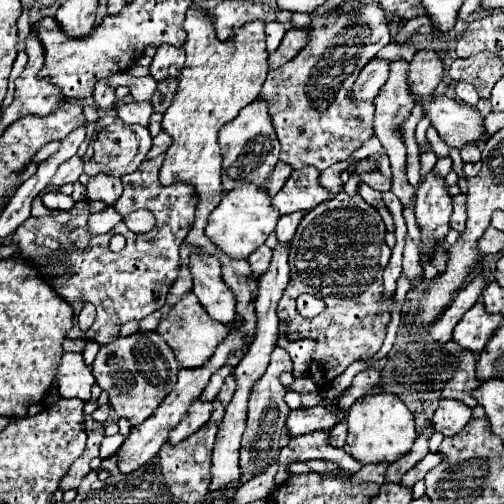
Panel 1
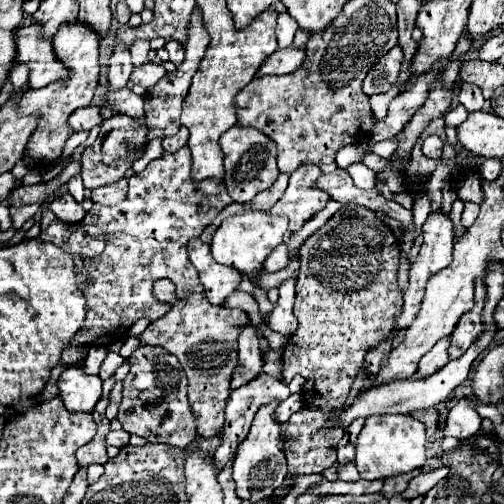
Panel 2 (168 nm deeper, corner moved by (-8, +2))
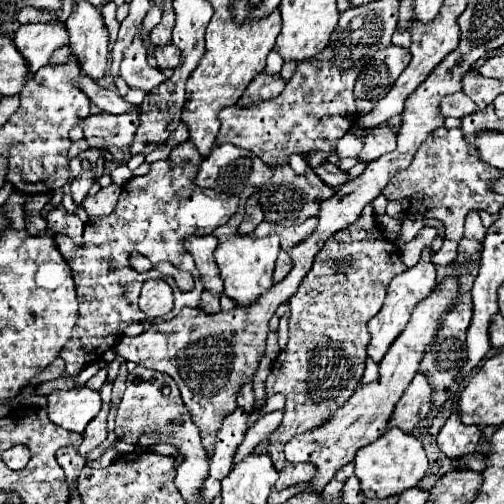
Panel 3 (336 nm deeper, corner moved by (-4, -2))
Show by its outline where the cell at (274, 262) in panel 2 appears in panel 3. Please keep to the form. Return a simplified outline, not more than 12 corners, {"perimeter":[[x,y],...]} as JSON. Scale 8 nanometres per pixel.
{"perimeter":[[280,252],[274,282],[280,282],[292,270],[292,258]]}

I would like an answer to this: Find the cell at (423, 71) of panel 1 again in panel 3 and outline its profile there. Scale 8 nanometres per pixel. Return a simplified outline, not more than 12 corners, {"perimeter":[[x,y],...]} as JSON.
{"perimeter":[[382,124],[364,140],[358,160],[368,162],[396,150],[396,136]]}

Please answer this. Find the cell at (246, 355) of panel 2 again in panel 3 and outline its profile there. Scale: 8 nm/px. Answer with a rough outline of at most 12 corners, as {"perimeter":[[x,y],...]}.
{"perimeter":[[244,384],[238,394],[238,408],[250,410],[254,406],[252,384]]}

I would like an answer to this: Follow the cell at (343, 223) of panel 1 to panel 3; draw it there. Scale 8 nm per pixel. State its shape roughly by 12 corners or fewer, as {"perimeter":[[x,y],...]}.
{"perimeter":[[368,204],[326,240],[288,300],[266,398],[278,492],[312,464],[284,458],[356,392],[390,280],[406,270]]}

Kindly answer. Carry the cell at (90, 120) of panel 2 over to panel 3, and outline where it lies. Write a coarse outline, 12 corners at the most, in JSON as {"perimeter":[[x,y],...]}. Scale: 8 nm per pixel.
{"perimeter":[[140,106],[80,120],[94,148],[122,152],[140,122]]}

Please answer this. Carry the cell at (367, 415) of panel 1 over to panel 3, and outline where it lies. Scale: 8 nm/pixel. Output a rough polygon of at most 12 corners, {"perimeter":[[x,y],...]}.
{"perimeter":[[392,428],[356,452],[366,498],[418,486],[428,458],[420,440]]}

